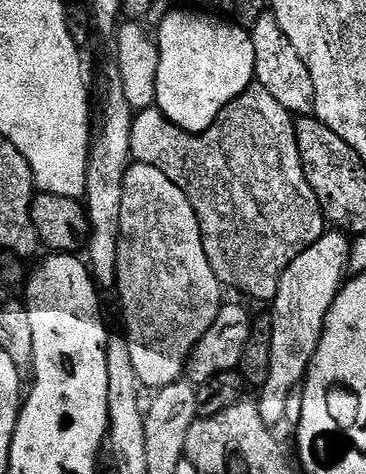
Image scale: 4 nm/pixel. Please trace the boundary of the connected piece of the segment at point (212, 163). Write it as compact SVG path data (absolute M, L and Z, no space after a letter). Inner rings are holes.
M253 84L246 92L242 92L242 96L238 96L218 115L212 127L201 134L187 134L185 130L175 126L161 110L153 108L139 111L133 117L130 128L130 152L133 163L141 162L158 168L182 192L186 192L186 200L190 200L194 208L194 216L198 216L198 224L202 232L202 248L206 248L206 260L210 260L210 268L214 268L214 276L219 280L221 287L233 286L248 298L257 298L260 302L271 303L278 293L278 284L282 280L286 267L298 256L302 256L302 252L306 252L306 248L310 248L310 244L314 244L326 232L326 219L318 204L318 196L314 196L314 188L310 188L304 175L293 115L289 114L286 108L282 108L282 104L278 104L278 100L274 100L274 96L270 96L270 92L266 92L259 84Z

